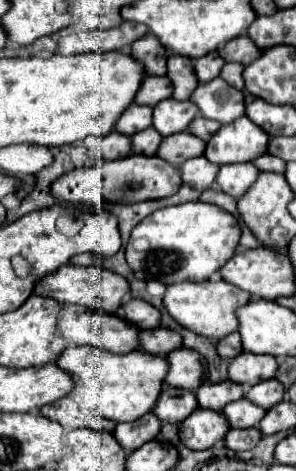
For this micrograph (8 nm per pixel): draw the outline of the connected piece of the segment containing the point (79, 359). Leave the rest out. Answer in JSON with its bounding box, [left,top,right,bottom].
[55,345,167,423]

